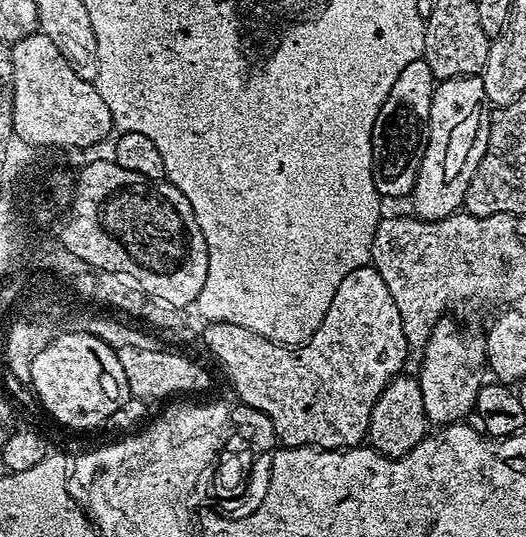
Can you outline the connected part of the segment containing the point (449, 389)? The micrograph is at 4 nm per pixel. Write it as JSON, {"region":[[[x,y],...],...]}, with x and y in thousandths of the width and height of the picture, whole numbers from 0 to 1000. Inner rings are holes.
{"region":[[[865,594],[835,596],[806,639],[798,670],[795,706],[802,726],[802,756],[814,775],[816,791],[842,793],[863,790],[884,780],[882,775],[899,765],[909,741],[909,726],[924,708],[924,657],[920,633],[895,626],[890,618],[875,618]]]}

